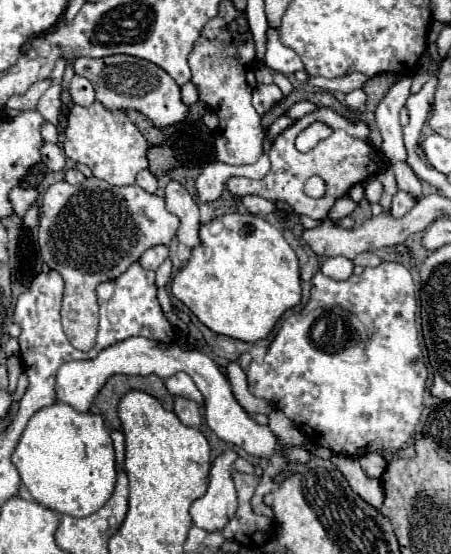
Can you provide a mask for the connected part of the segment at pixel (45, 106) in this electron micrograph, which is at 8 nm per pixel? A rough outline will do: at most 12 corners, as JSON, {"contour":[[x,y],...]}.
{"contour":[[65,62],[51,72],[53,86],[41,96],[37,110],[51,124],[61,118],[61,76]]}

